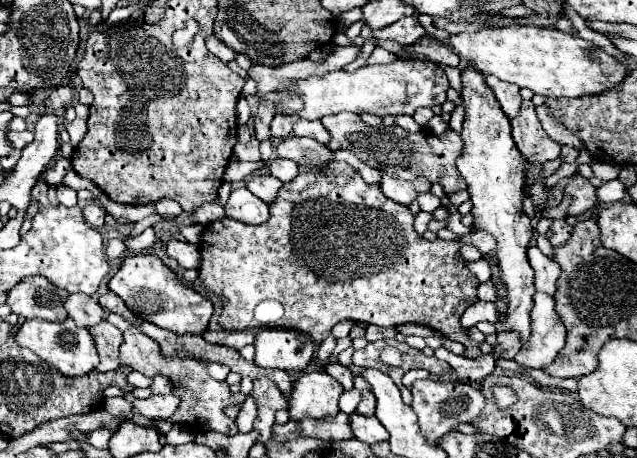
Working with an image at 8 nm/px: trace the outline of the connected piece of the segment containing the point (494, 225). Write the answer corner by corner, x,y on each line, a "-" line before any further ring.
467,67
461,73
463,79
463,99
465,99
465,121
461,139
465,143
463,155
457,161
457,169
467,181
467,191
471,195
471,215
473,215
473,231
485,231
495,237
497,247
493,249
493,259
497,261
501,281
507,293
507,315
505,327
515,331
523,345
529,343
529,329
531,329
531,307
533,307
533,267
527,261
527,245
533,237
531,219
523,211
523,183
525,183
525,159
521,157
513,137
511,137
511,123
501,113
493,91
487,89
483,75
477,73
473,67

